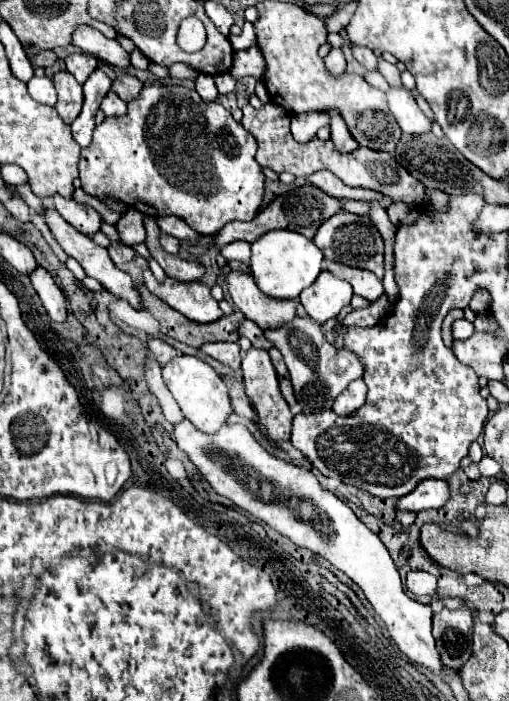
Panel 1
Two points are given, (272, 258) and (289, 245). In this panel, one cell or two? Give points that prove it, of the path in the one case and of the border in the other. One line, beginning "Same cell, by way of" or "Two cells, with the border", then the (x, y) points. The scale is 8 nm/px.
Same cell, by way of (284, 257)

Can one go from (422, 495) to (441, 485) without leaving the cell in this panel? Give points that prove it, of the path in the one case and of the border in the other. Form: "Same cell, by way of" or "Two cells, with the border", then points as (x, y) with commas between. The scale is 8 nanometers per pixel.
Same cell, by way of (440, 494)

